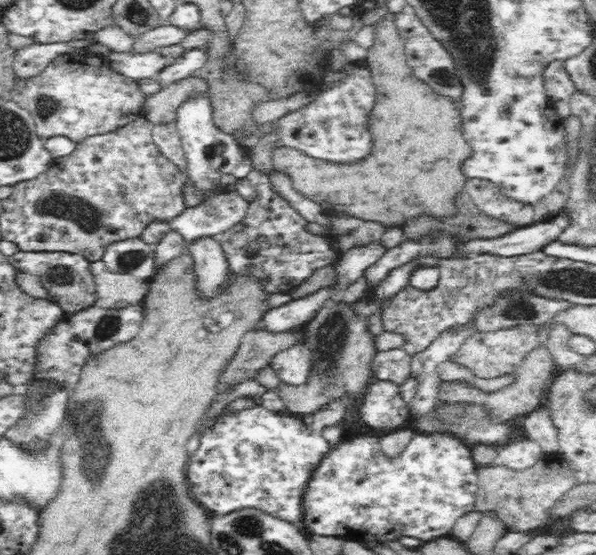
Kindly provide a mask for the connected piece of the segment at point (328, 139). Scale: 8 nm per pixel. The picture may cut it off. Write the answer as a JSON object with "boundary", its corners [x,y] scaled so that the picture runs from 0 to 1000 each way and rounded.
{"boundary":[[[584,115],[591,133],[562,157],[540,160],[537,173],[508,196],[488,202],[466,218],[471,263],[495,268],[525,288],[594,299],[597,292],[617,285],[628,270],[628,252],[621,238],[621,205],[631,187],[631,162],[621,128],[609,117]]]}

